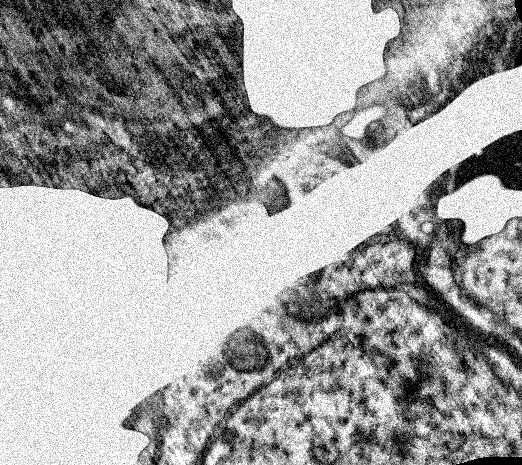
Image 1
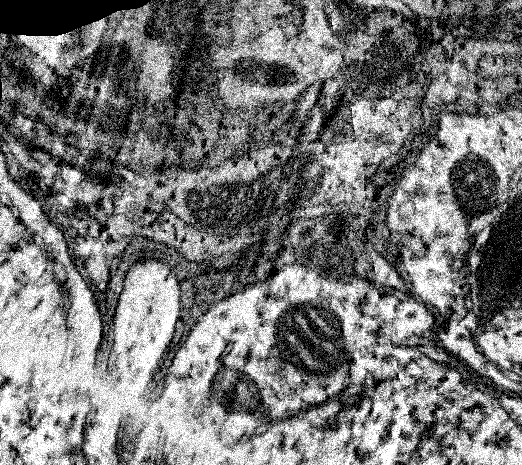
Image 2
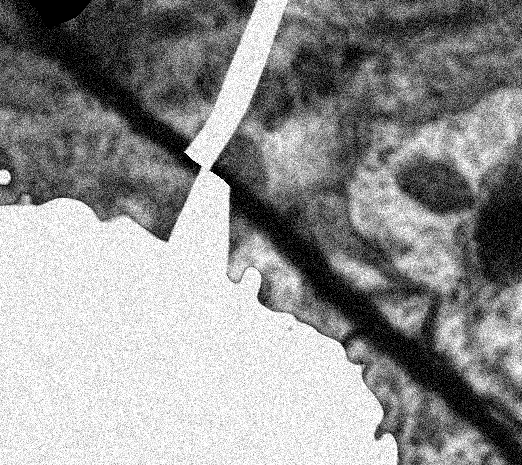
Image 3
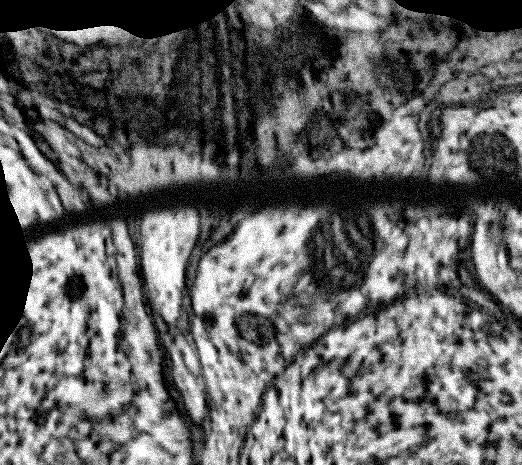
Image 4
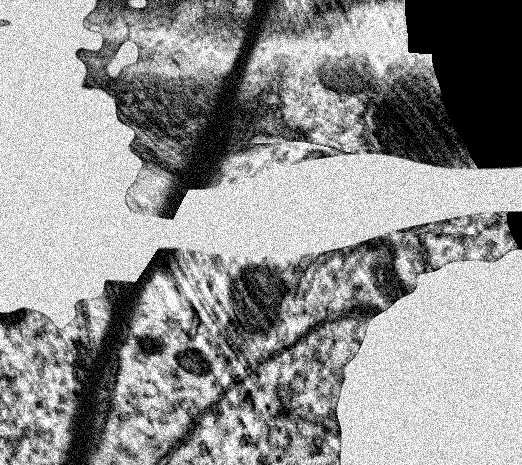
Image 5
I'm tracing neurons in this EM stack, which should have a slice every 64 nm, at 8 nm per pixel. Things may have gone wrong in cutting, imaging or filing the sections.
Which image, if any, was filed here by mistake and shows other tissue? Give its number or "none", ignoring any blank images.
none

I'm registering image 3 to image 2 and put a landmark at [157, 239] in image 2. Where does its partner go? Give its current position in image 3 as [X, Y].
[119, 186]

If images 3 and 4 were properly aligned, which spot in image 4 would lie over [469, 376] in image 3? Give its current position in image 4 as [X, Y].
[521, 316]

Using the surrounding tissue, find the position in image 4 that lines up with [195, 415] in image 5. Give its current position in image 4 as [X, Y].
[262, 392]

